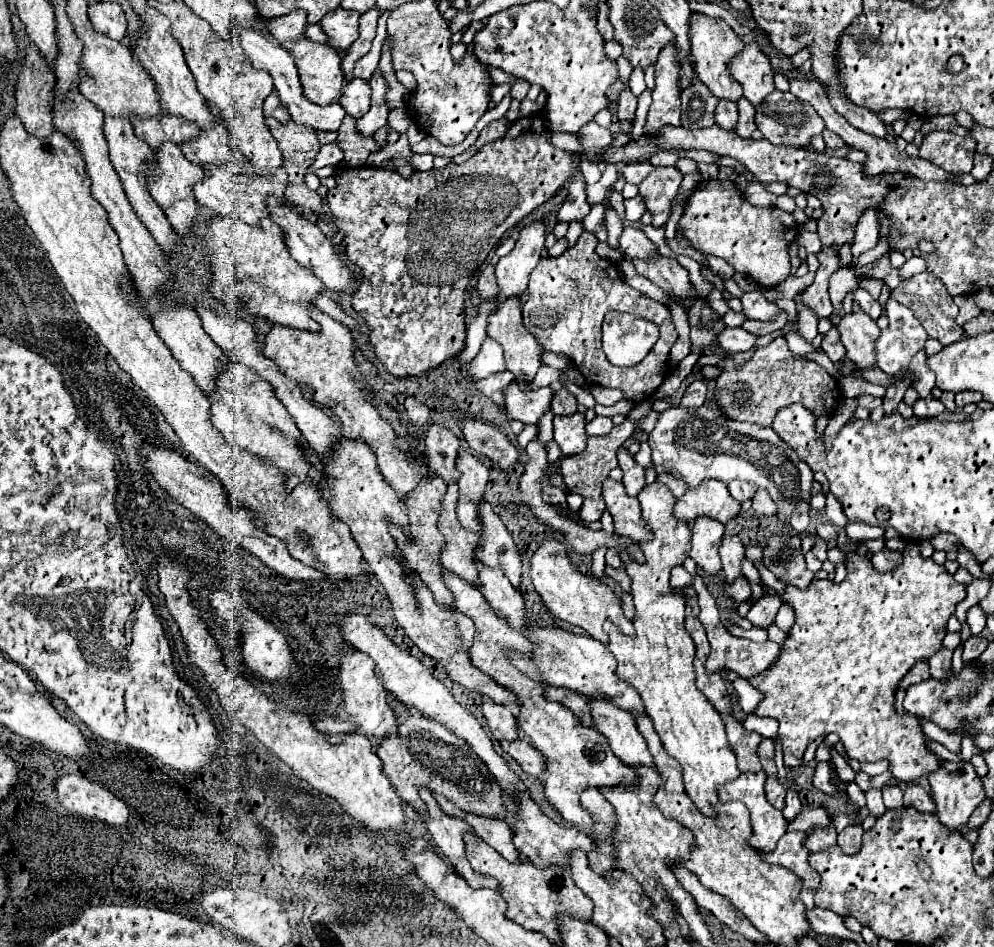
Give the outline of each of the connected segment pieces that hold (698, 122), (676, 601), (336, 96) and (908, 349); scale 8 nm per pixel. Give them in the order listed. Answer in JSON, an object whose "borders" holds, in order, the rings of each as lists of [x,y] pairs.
{"borders":[[[[695,74],[695,80],[691,82],[691,86],[687,90],[681,92],[681,126],[685,128],[707,128],[707,126],[713,126],[715,124],[715,108],[717,108],[719,100],[709,92],[709,88],[697,78]]],[[[651,484],[645,486],[639,492],[639,504],[643,510],[643,520],[647,524],[647,530],[653,532],[653,540],[639,544],[645,562],[637,562],[631,558],[629,548],[625,548],[621,552],[621,562],[627,570],[627,574],[631,576],[633,584],[631,584],[631,594],[635,600],[635,638],[633,636],[625,636],[623,632],[619,632],[619,628],[615,628],[615,624],[605,624],[605,632],[609,634],[609,650],[613,652],[615,660],[617,660],[617,676],[621,680],[625,680],[627,684],[631,684],[643,704],[645,704],[645,712],[647,716],[653,720],[653,726],[663,742],[663,748],[667,750],[667,754],[671,754],[673,758],[677,758],[681,762],[683,768],[683,782],[685,782],[685,790],[689,794],[689,798],[695,802],[695,806],[709,818],[715,818],[715,804],[719,802],[717,796],[717,786],[719,784],[727,784],[731,780],[737,780],[741,770],[737,766],[737,756],[729,746],[727,734],[725,734],[725,724],[719,716],[719,712],[713,708],[713,704],[703,696],[703,692],[699,692],[695,688],[695,668],[693,668],[693,658],[695,658],[695,644],[691,640],[691,636],[687,636],[685,630],[685,608],[687,608],[687,600],[683,594],[675,592],[675,588],[669,584],[669,574],[675,566],[683,564],[691,546],[691,530],[683,520],[677,520],[673,516],[673,504],[675,504],[675,496],[669,492],[669,488],[665,484]]],[[[291,12],[287,16],[279,16],[273,20],[267,20],[267,28],[271,36],[277,38],[277,42],[291,52],[295,58],[295,64],[299,68],[299,78],[303,84],[303,92],[309,100],[315,104],[327,106],[333,102],[339,102],[343,96],[343,86],[345,86],[345,76],[341,72],[341,58],[337,58],[337,52],[328,47],[327,44],[321,44],[309,40],[305,36],[305,26],[307,26],[307,14],[305,12]]],[[[891,298],[887,300],[885,314],[889,328],[877,340],[877,368],[887,374],[899,374],[925,346],[927,332],[909,308]]]]}

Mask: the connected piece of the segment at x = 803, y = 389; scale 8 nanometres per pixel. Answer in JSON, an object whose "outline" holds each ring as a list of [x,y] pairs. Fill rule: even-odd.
{"outline":[[[779,336],[755,350],[753,358],[745,364],[723,362],[721,374],[715,378],[715,402],[723,416],[739,422],[751,422],[759,426],[771,426],[775,414],[787,404],[803,404],[815,418],[833,416],[835,408],[845,400],[841,388],[833,376],[829,376],[817,362],[795,358],[787,348],[787,340]]]}

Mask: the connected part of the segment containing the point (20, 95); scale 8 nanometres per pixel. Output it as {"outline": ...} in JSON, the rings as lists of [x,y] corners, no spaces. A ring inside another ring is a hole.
{"outline":[[[31,44],[25,50],[25,62],[23,62],[23,70],[19,74],[15,98],[17,98],[17,116],[21,118],[23,126],[33,136],[47,138],[47,136],[51,136],[51,132],[55,132],[53,116],[51,116],[51,110],[49,110],[51,102],[53,102],[53,86],[55,86],[55,72],[53,72],[53,68],[47,64],[47,60],[41,58],[41,52],[37,52],[35,44]]]}

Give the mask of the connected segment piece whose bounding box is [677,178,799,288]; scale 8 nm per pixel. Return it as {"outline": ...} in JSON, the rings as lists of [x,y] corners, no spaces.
{"outline":[[[705,180],[687,198],[677,230],[701,252],[727,260],[735,272],[751,276],[761,288],[773,288],[789,276],[789,244],[799,234],[799,224],[791,212],[779,208],[751,206],[729,180]]]}

